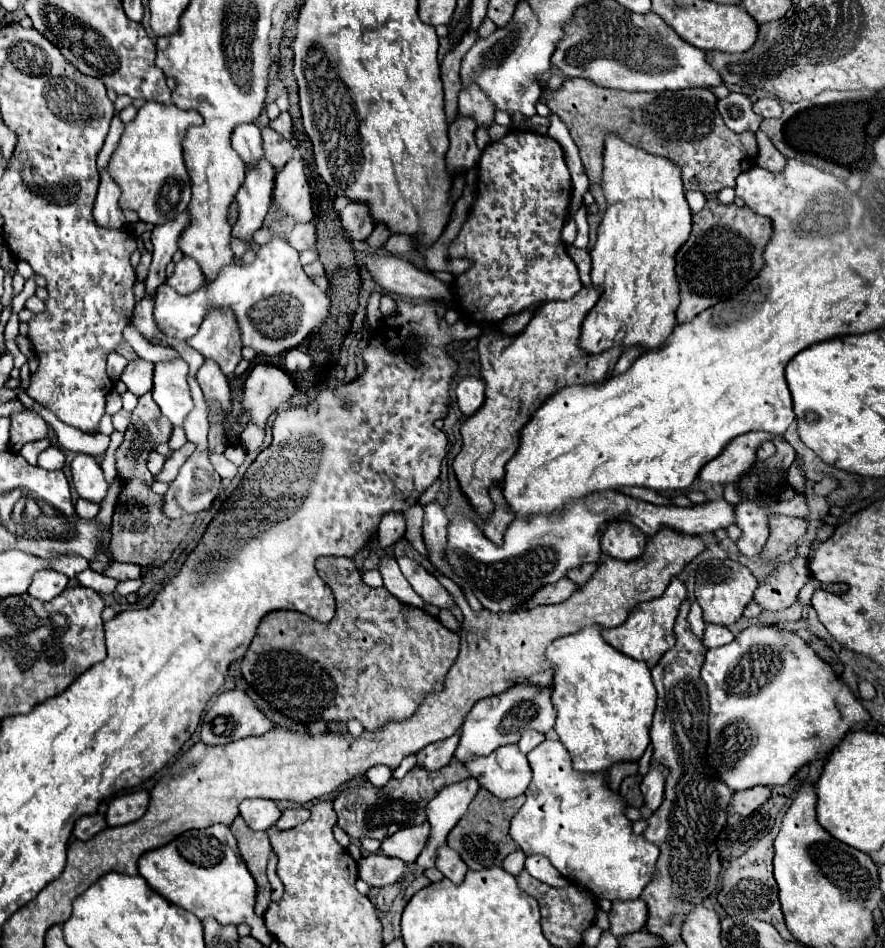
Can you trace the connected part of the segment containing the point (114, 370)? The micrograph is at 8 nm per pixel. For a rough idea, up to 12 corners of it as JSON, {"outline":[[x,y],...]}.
{"outline":[[117,352],[107,358],[107,374],[119,380],[127,360]]}

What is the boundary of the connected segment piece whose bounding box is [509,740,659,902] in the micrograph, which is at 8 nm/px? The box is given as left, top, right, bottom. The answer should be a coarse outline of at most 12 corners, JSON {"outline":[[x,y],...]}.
{"outline":[[559,740],[509,834],[597,900],[635,900],[659,848]]}

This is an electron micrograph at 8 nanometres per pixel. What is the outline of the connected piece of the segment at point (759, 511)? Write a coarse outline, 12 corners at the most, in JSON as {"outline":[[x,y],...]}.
{"outline":[[803,494],[789,502],[769,498],[739,502],[739,552],[760,553],[772,514],[805,518]]}

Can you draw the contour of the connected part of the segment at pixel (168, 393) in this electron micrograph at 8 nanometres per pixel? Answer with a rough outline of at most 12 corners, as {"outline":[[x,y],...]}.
{"outline":[[183,358],[157,362],[153,400],[173,426],[193,410]]}

